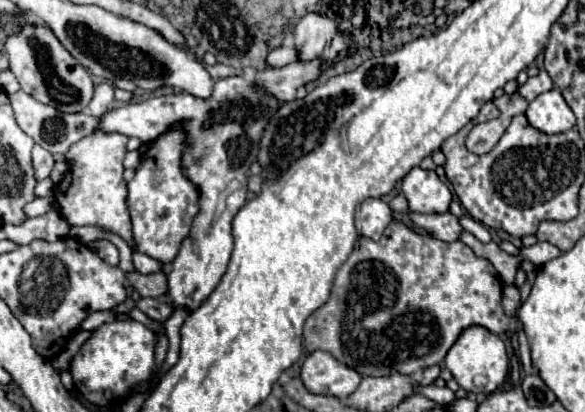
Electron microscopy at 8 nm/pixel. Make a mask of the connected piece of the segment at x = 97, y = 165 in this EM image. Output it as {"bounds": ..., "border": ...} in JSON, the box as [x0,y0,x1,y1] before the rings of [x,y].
{"bounds":[54,131,130,245],"border":[[[94,131],[92,135],[74,143],[64,155],[68,171],[56,185],[54,201],[70,227],[98,225],[102,229],[118,233],[130,245],[130,213],[126,211],[126,181],[122,177],[126,143],[128,137],[122,133],[100,131]]]}

